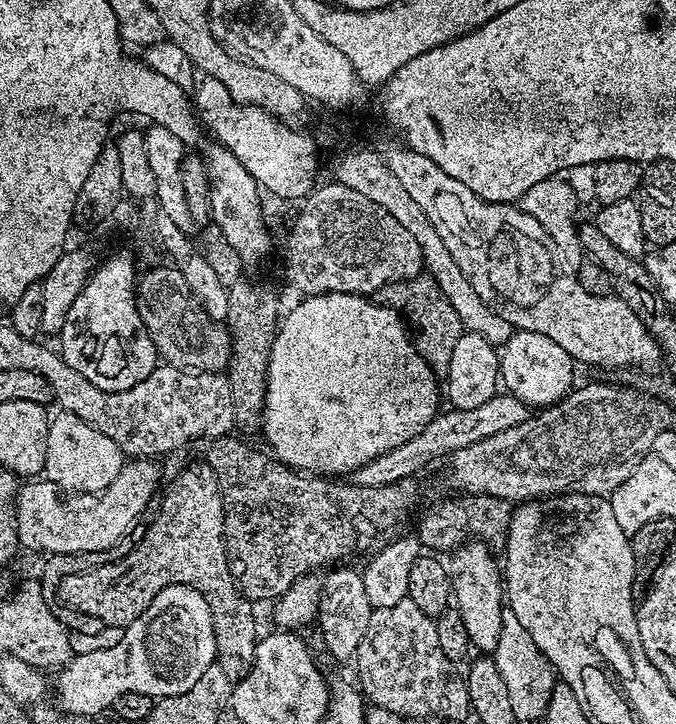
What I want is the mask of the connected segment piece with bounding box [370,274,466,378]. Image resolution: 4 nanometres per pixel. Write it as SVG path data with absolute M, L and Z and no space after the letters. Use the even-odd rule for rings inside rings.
M421 274L409 280L399 280L393 284L382 286L370 297L372 303L391 308L402 317L410 339L416 346L416 352L432 367L437 377L444 378L453 357L454 346L466 331L464 320L454 310L450 298L442 294L438 282L433 276Z

